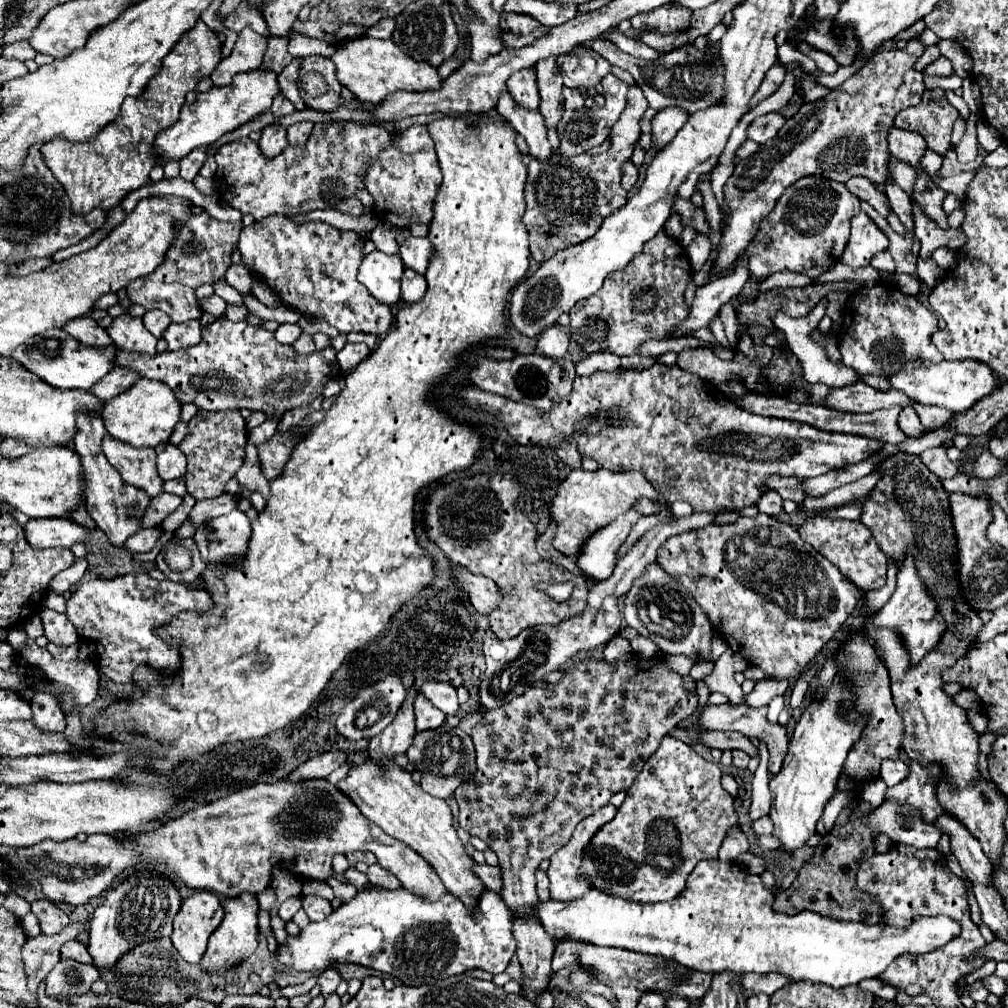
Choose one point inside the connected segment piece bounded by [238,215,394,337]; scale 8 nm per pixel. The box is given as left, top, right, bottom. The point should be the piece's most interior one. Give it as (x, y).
(312, 267)

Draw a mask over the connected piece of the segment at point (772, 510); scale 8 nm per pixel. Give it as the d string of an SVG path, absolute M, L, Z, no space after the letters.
M768 491L768 493L764 493L762 497L760 497L760 501L758 501L758 509L760 509L760 513L766 513L766 515L778 515L780 511L782 511L782 503L784 503L784 499L778 495L778 493L772 493L772 491Z

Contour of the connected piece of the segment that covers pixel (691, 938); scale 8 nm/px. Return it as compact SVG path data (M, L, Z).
M704 859L696 865L696 869L688 877L686 889L680 897L664 903L640 905L638 901L624 901L622 897L612 897L610 893L592 889L588 895L576 901L546 901L538 903L536 915L540 917L542 925L550 933L550 937L564 939L582 939L592 945L606 945L606 947L622 947L638 953L660 955L666 959L674 959L680 965L702 971L702 973L780 973L790 981L812 981L812 983L826 983L834 989L858 983L866 977L878 977L898 955L914 953L922 955L928 953L956 935L960 935L960 925L950 917L918 917L906 929L888 927L888 925L864 925L864 923L844 923L832 917L820 917L820 913L804 911L798 915L776 913L772 909L774 895L762 885L758 875L748 873L736 861L718 861L718 859Z

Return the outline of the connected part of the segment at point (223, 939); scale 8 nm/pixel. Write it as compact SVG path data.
M244 893L236 899L222 899L224 919L220 927L212 933L208 941L208 949L200 961L202 969L208 973L224 973L232 971L238 961L246 961L258 945L258 901L254 895Z

